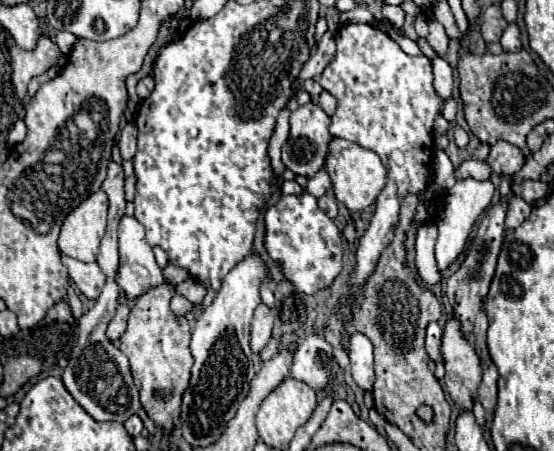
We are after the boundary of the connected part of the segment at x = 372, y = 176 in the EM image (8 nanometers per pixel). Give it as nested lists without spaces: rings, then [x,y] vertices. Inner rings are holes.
[[[333,138],[329,142],[329,156],[325,162],[325,170],[333,182],[335,198],[341,204],[345,204],[351,212],[361,212],[367,206],[371,206],[387,182],[387,170],[381,158],[373,150],[361,148],[359,144],[343,138]]]

